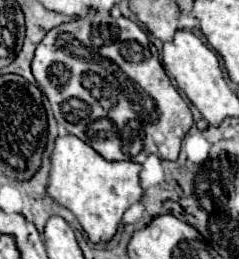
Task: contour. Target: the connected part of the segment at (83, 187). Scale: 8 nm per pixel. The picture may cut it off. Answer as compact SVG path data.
M76 135L56 137L54 151L50 155L50 177L46 193L76 215L92 243L108 241L114 237L124 211L142 197L138 177L140 169L142 165L134 161L106 161Z

